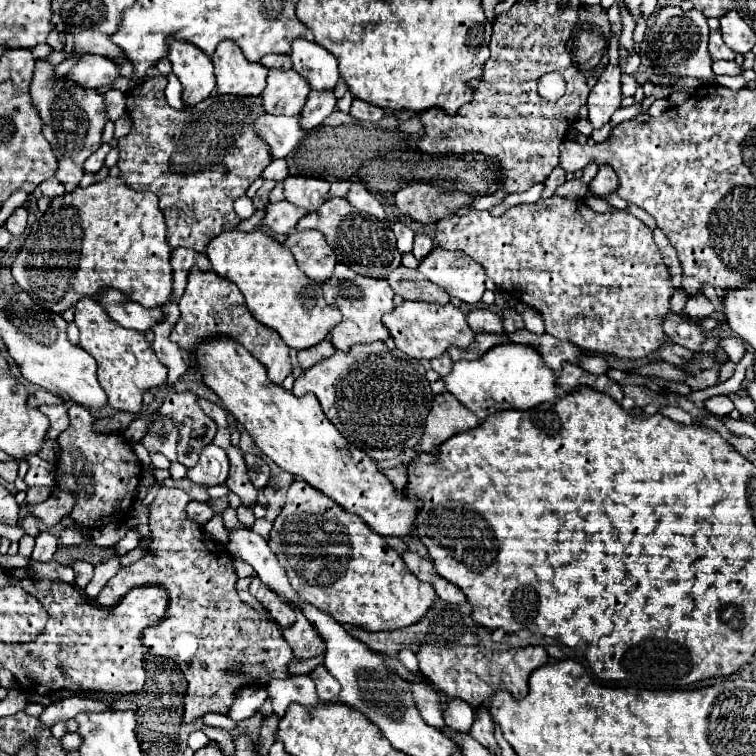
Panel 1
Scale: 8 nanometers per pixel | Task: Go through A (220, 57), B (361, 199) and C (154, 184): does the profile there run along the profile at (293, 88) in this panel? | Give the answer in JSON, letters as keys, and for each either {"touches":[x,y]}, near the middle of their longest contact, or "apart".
{"A":{"touches":[265,81]},"B":"apart","C":{"touches":[263,103]}}

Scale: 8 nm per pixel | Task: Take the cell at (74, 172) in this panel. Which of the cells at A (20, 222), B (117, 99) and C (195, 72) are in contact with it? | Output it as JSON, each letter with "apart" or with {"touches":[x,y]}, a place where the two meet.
{"A":"apart","B":{"touches":[106,107]},"C":"apart"}

